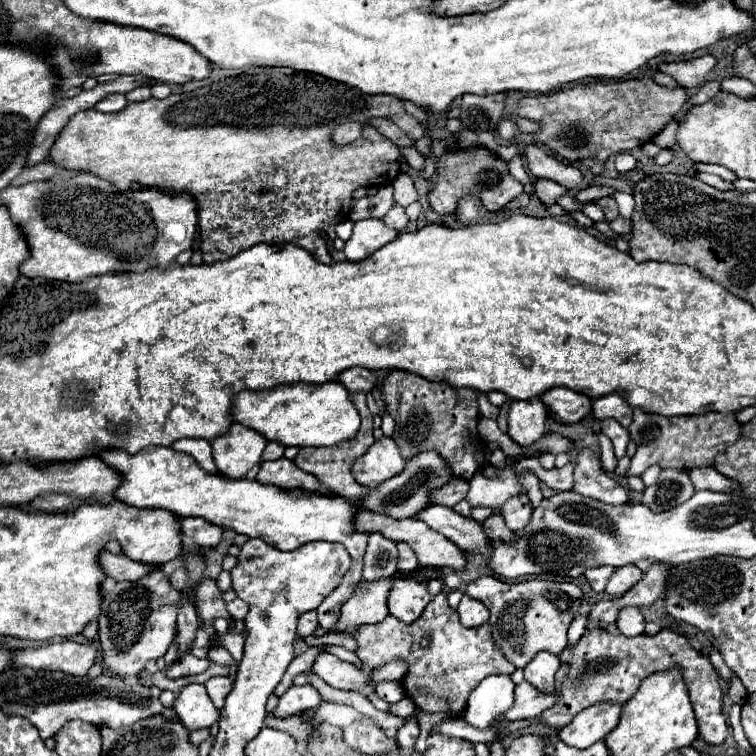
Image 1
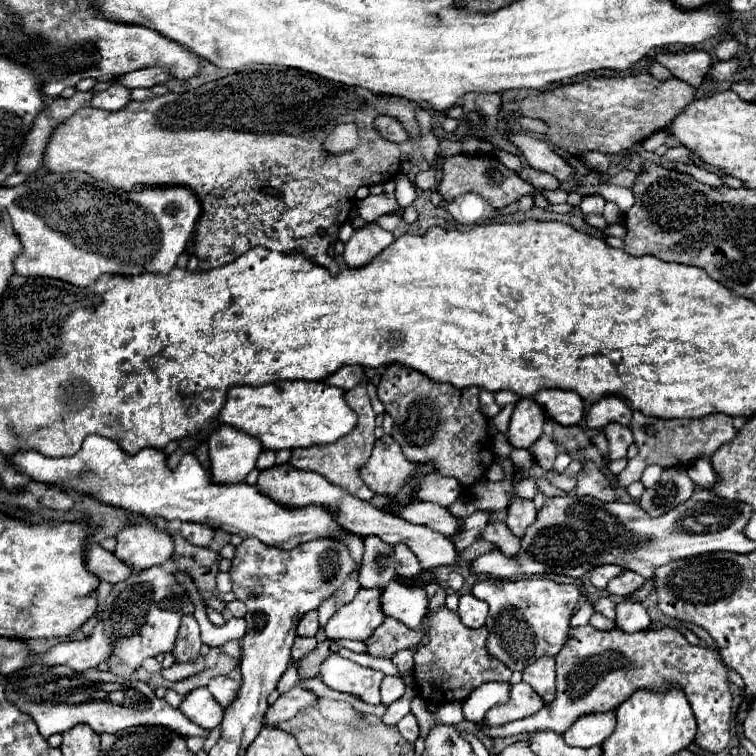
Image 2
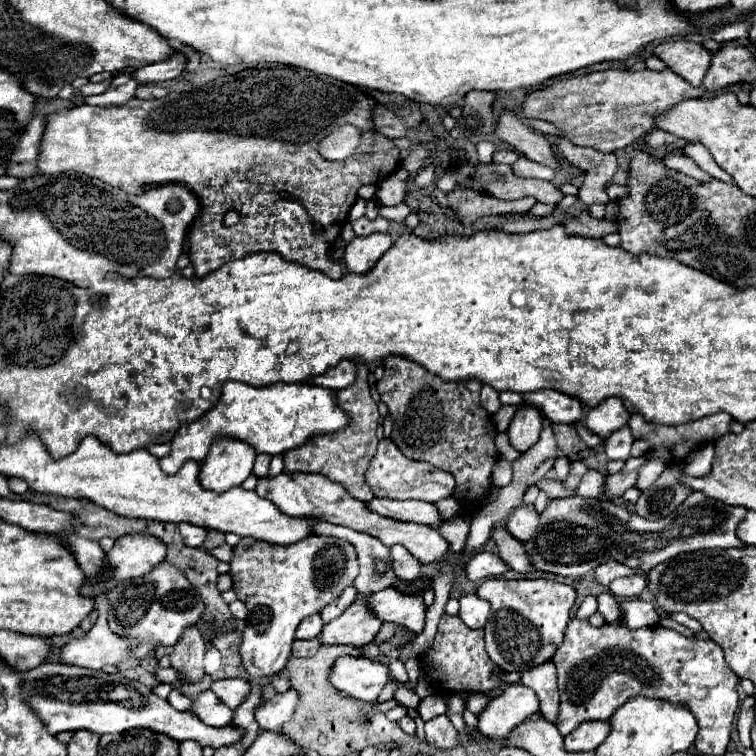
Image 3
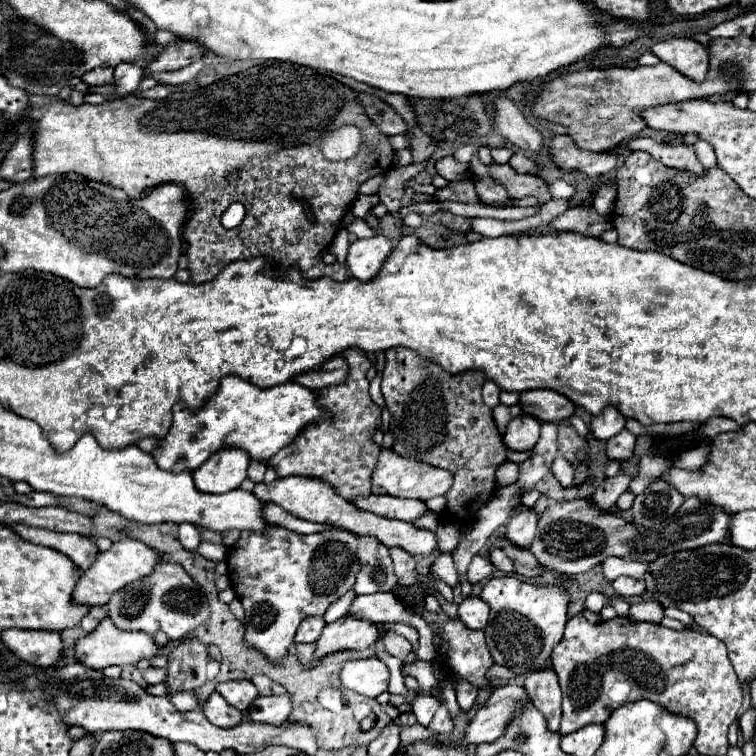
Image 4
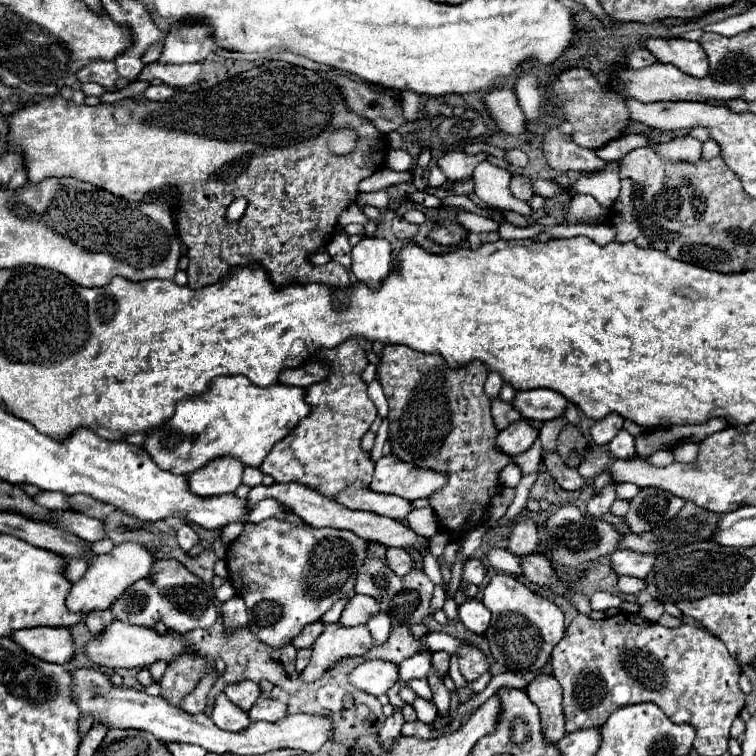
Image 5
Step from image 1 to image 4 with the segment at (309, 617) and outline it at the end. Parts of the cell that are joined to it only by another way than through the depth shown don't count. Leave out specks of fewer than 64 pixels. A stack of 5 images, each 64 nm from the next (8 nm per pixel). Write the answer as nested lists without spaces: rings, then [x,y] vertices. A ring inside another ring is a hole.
[[[310,616],[308,620],[304,620],[304,624],[300,624],[298,632],[296,632],[296,638],[294,642],[316,642],[322,628],[324,628],[324,618],[322,616]]]

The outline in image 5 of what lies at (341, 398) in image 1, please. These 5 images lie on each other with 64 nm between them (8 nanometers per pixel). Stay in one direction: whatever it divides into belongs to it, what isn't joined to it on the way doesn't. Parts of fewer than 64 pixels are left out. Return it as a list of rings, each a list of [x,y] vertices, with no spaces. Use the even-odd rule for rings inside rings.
[[[218,376],[202,396],[180,400],[168,426],[146,436],[146,452],[168,472],[188,474],[218,456],[236,456],[246,466],[260,466],[268,452],[310,414],[306,390],[286,384],[258,388],[244,376]]]

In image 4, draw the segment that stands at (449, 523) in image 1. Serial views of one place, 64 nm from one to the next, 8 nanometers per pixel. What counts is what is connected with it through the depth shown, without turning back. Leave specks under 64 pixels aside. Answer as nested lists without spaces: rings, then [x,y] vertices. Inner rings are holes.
[[[370,494],[368,498],[354,498],[352,504],[356,504],[360,510],[368,510],[378,516],[404,520],[404,522],[414,522],[428,512],[428,506],[420,500],[404,500],[392,496],[376,496],[376,494]]]

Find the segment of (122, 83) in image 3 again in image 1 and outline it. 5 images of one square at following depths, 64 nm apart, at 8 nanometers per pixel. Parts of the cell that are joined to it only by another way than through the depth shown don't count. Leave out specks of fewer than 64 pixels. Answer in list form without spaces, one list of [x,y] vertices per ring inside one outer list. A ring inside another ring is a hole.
[[[112,94],[112,96],[106,96],[104,100],[100,100],[96,104],[96,110],[104,112],[104,114],[114,114],[114,112],[120,112],[126,104],[128,104],[128,100],[124,94]]]

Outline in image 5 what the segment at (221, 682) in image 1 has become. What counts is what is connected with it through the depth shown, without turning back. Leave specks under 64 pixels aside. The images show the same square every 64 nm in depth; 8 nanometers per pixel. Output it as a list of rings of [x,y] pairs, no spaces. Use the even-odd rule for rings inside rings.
[[[242,680],[240,684],[228,684],[224,688],[224,694],[228,696],[230,702],[234,702],[238,708],[242,708],[244,712],[250,710],[250,706],[256,702],[256,698],[262,694],[256,682],[250,680]]]

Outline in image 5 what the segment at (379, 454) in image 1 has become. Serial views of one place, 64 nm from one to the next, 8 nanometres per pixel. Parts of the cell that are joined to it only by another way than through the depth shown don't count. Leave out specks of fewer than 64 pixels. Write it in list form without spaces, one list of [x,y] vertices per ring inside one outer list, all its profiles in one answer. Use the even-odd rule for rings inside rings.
[[[388,454],[376,460],[370,490],[394,494],[404,500],[416,500],[436,494],[440,488],[444,488],[444,484],[448,484],[448,476],[416,468],[414,464],[404,464],[404,460],[396,458],[394,454]]]

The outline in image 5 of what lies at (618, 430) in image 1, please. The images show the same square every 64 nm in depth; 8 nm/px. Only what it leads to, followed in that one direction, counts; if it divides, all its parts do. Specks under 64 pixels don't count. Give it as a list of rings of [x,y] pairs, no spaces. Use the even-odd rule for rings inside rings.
[[[622,430],[618,436],[612,438],[612,442],[608,444],[608,452],[612,458],[634,458],[634,436],[626,430]]]

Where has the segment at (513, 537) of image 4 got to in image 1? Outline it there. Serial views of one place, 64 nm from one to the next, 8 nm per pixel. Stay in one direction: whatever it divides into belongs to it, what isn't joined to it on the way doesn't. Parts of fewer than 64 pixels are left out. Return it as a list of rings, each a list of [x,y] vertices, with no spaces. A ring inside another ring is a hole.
[[[518,494],[518,496],[508,498],[500,506],[500,512],[506,520],[506,526],[514,532],[514,530],[524,528],[524,524],[528,524],[530,514],[532,514],[532,506],[530,506],[530,500],[526,494]]]

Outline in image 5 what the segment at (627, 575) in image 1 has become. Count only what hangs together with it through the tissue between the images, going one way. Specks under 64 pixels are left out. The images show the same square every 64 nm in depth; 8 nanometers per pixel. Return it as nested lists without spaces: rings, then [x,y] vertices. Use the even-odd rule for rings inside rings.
[[[620,576],[618,578],[618,590],[622,594],[638,594],[644,586],[646,586],[646,582],[640,578],[632,578],[632,576]]]

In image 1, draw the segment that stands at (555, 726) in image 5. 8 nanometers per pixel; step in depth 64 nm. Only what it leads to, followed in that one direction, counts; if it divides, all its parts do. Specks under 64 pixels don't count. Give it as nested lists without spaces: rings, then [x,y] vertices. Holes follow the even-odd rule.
[[[538,652],[530,664],[524,668],[526,682],[534,684],[538,690],[550,692],[554,688],[554,674],[560,666],[560,658],[548,652]]]

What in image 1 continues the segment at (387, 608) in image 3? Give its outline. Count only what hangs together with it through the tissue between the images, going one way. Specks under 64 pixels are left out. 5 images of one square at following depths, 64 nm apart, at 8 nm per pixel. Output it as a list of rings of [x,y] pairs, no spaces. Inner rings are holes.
[[[396,578],[388,596],[388,610],[398,620],[410,624],[414,622],[426,604],[430,602],[426,582],[416,582],[414,578]]]

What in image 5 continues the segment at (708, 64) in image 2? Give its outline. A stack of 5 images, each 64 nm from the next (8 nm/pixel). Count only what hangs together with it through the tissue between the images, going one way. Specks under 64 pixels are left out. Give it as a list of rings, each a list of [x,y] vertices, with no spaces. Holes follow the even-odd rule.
[[[650,38],[646,48],[656,56],[658,62],[674,64],[688,76],[704,78],[708,74],[708,58],[698,42],[684,38]]]

